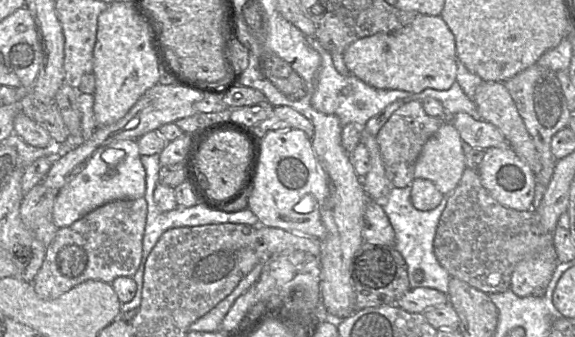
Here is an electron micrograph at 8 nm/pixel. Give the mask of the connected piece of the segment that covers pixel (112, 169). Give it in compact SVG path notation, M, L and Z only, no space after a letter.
M137 139L119 140L97 149L85 167L59 189L53 205L54 224L67 227L110 201L144 197L146 171L140 157Z

